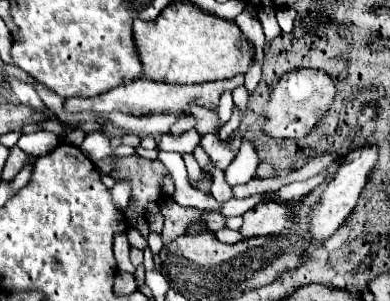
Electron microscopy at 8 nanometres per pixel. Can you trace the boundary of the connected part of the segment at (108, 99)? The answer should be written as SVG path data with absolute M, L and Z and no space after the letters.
M235 75L231 79L223 81L205 82L195 85L177 85L177 83L165 83L165 81L151 81L151 79L133 79L129 83L123 83L119 87L113 87L105 91L103 95L89 97L89 99L65 99L63 109L67 113L83 113L83 111L95 111L95 113L111 113L111 111L121 111L127 115L151 115L151 113L167 113L167 115L183 115L189 113L189 107L195 103L199 107L207 109L217 109L219 99L223 93L233 93L235 87L243 85L243 75Z

